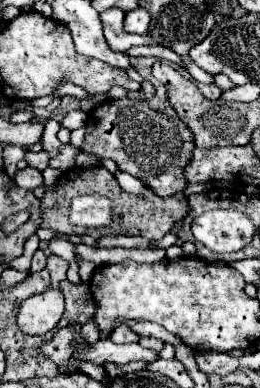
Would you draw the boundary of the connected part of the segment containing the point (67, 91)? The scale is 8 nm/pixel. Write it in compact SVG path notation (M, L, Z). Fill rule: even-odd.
M63 80L63 82L53 90L53 94L55 94L57 98L61 98L61 96L77 96L79 99L87 99L89 94L87 94L87 92L83 94L83 92L85 92L85 90L79 88L79 86L75 86L71 80L67 80L67 82Z

